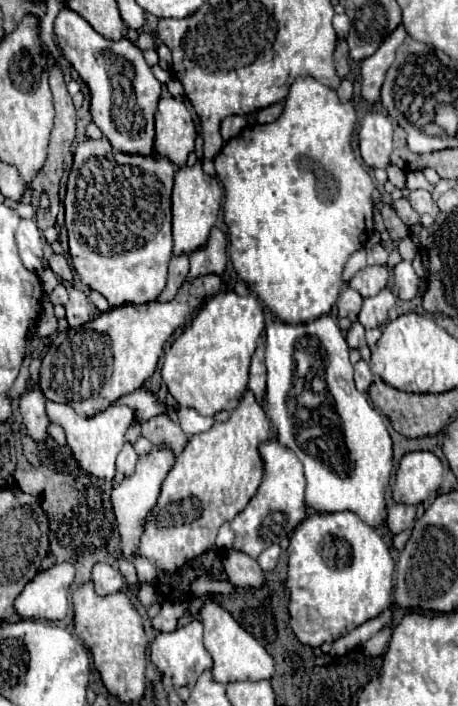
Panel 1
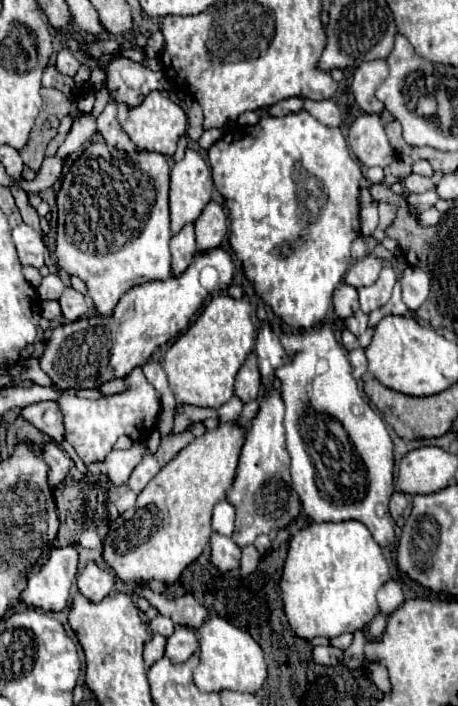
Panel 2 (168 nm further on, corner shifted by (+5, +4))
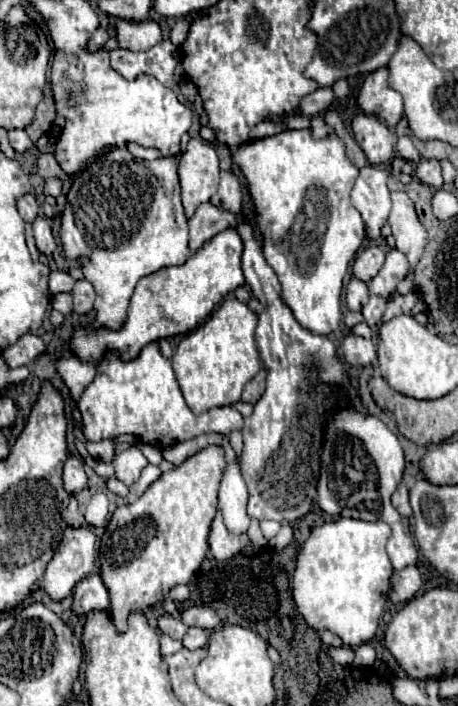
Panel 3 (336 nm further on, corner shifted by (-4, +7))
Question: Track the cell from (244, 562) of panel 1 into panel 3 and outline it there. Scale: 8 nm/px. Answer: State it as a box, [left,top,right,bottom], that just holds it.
[207,512,241,560]

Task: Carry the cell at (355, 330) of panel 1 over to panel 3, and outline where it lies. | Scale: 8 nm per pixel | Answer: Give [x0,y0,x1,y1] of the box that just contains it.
[363,294,387,326]

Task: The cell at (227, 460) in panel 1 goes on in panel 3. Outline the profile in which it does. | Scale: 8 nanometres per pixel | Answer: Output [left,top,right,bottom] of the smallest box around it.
[99,446,225,632]

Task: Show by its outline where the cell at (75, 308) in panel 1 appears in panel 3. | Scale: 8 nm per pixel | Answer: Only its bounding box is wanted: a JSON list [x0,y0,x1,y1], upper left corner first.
[71,280,95,314]

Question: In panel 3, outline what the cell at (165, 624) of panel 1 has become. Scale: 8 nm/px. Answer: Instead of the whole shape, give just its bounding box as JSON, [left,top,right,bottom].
[157,614,187,640]

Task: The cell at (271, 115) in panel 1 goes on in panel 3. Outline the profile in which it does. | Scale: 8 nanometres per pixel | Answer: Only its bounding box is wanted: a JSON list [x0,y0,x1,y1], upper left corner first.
[299,88,335,116]

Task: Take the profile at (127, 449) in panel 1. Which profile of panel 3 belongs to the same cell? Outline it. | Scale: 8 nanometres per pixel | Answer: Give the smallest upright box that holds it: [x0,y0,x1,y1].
[113,444,149,486]

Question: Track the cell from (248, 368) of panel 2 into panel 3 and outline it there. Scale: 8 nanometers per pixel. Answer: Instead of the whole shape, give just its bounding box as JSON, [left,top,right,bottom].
[241,370,265,404]

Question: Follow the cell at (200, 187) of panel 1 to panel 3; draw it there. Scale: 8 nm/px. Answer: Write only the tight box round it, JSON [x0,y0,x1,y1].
[179,138,219,218]

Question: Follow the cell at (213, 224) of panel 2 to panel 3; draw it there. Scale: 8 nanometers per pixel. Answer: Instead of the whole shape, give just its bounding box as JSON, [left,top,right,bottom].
[211,172,241,214]

